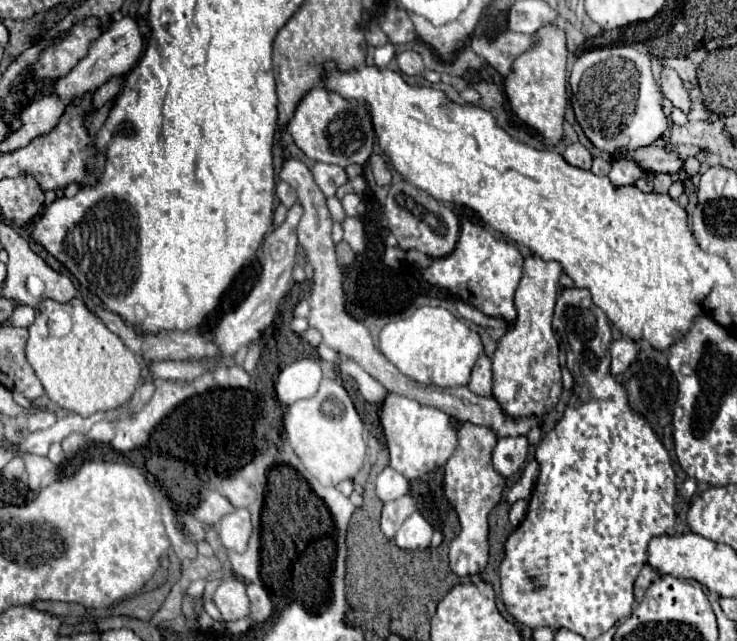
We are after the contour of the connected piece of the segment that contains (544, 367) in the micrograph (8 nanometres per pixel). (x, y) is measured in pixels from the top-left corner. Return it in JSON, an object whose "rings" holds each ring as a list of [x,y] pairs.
{"rings":[[[538,255],[524,259],[522,281],[516,289],[516,325],[500,339],[492,359],[494,371],[494,399],[506,415],[546,415],[552,411],[562,393],[562,373],[559,363],[559,342],[552,331],[552,311],[558,291],[562,265],[544,261]]]}

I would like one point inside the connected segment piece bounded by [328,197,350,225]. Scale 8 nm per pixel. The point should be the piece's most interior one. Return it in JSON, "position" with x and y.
{"position":[334,205]}

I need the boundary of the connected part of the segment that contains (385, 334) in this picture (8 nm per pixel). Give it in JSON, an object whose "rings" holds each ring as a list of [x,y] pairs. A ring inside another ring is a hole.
{"rings":[[[420,307],[414,315],[388,323],[380,331],[380,351],[410,379],[424,385],[468,385],[470,371],[484,353],[482,339],[444,307]]]}

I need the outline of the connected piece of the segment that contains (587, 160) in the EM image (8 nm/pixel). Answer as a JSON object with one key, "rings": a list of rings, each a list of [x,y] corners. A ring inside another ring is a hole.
{"rings":[[[582,143],[568,145],[566,151],[562,153],[562,157],[570,165],[574,165],[574,167],[580,167],[580,169],[590,169],[592,167],[592,155],[590,155],[590,151]]]}

